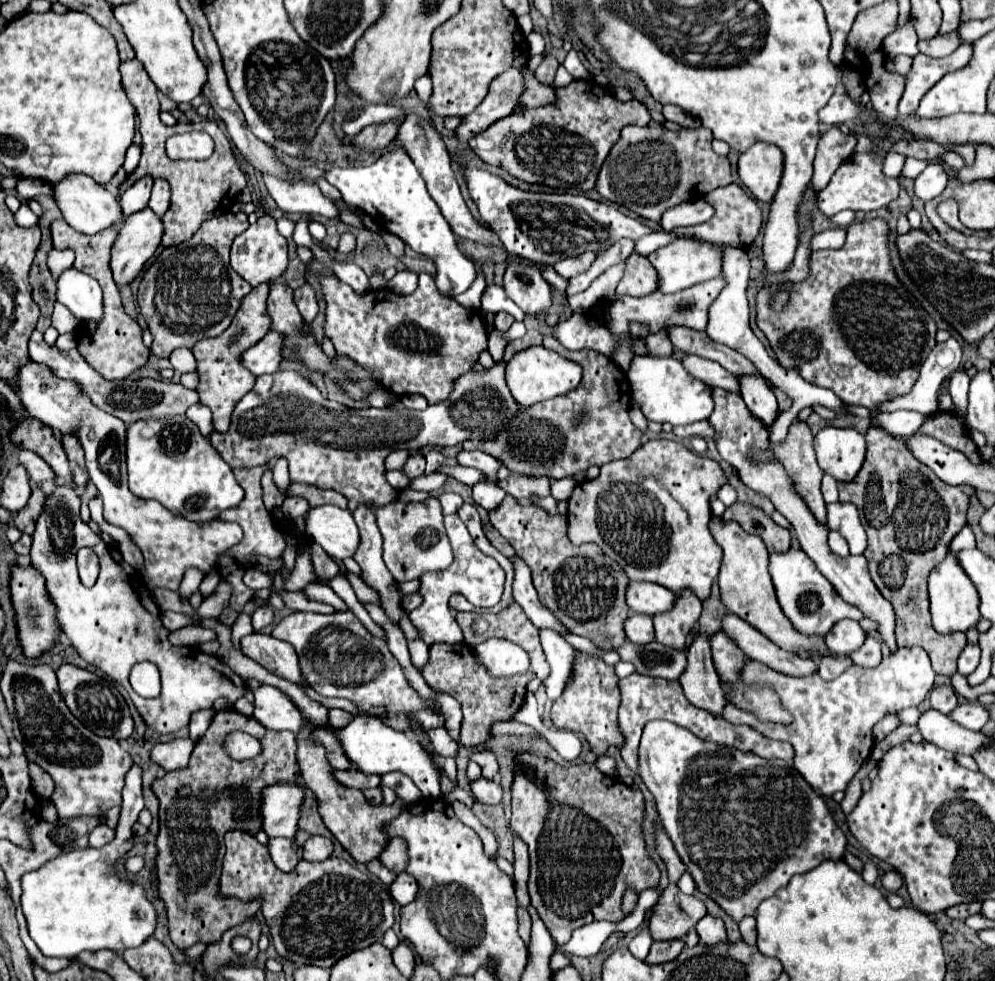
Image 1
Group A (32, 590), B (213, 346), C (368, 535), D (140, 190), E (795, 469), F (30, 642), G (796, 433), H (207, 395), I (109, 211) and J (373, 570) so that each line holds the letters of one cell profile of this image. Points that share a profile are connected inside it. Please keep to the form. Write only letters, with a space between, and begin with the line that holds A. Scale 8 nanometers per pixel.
A F
B H
C J
D
E G
I

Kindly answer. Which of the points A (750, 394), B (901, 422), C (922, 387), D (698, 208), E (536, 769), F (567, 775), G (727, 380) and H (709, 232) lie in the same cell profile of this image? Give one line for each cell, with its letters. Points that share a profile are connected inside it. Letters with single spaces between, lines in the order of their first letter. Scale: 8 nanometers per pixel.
A
B
C
D
E F
G
H

